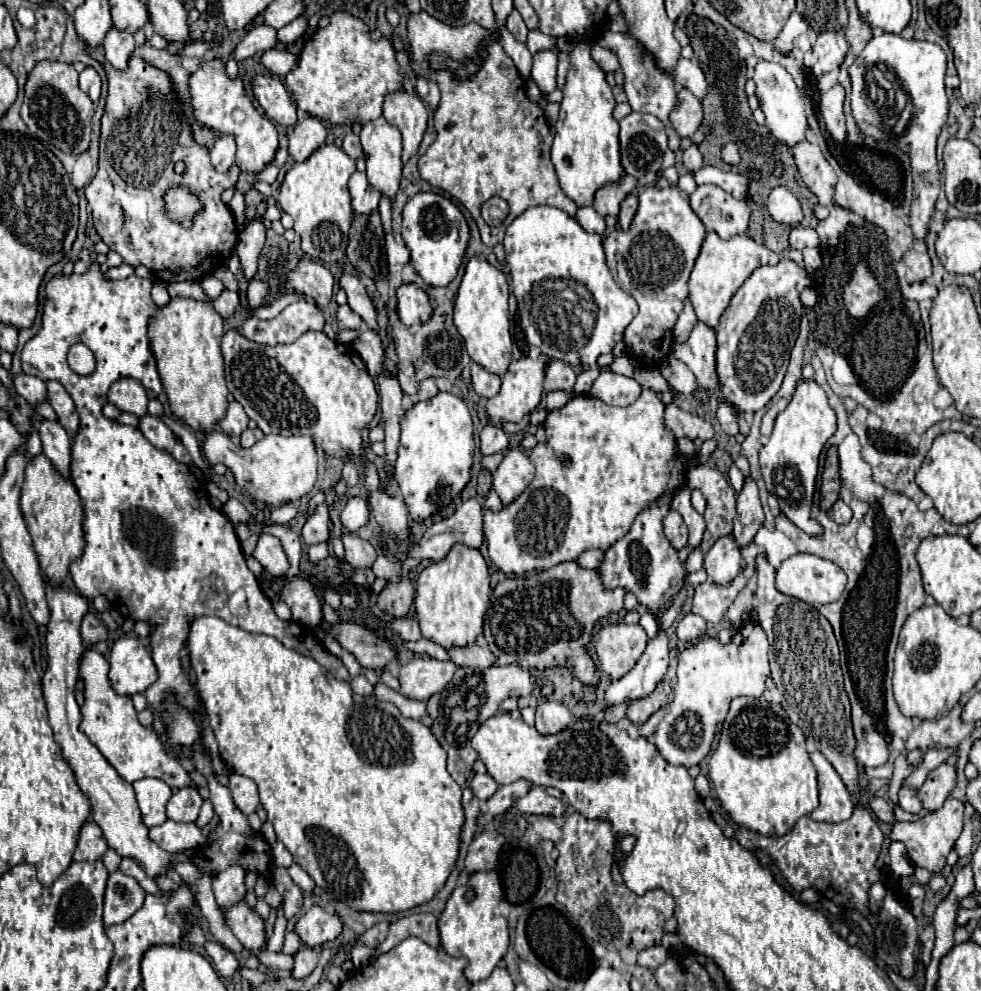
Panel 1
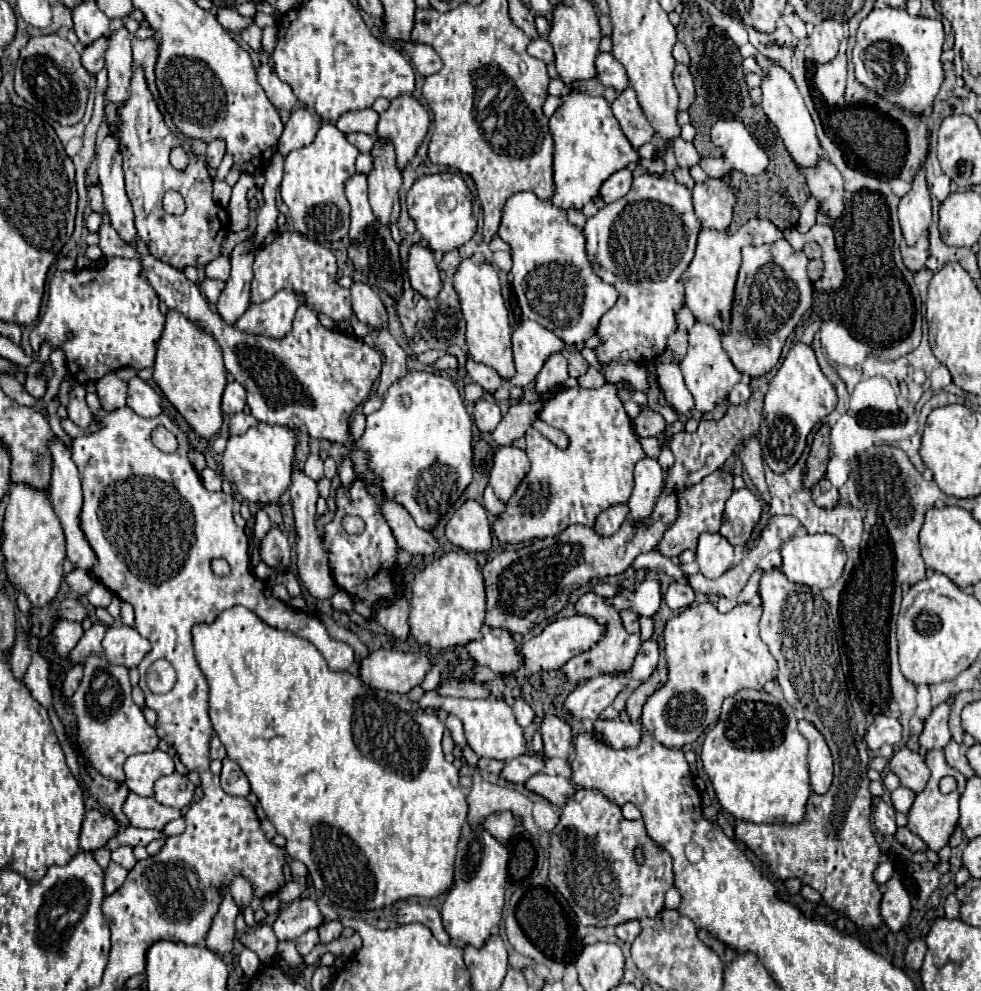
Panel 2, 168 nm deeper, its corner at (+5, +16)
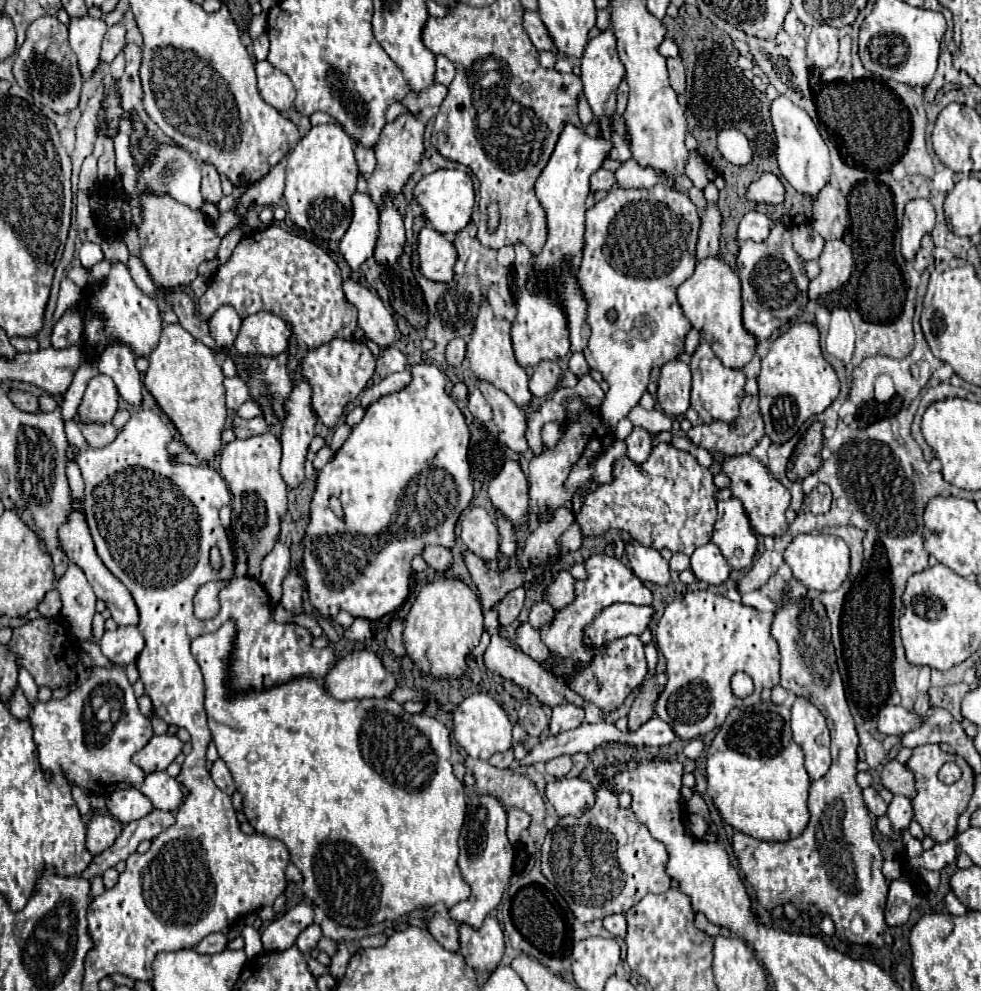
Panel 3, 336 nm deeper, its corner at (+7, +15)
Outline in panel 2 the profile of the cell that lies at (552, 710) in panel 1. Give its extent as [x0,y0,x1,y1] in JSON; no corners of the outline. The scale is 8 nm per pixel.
[541,714,571,758]

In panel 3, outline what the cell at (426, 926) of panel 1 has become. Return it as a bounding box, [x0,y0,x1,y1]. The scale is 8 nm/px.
[425,915,459,951]

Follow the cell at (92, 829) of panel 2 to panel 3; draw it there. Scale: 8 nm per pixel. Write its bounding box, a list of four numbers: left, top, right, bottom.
[87,815,123,855]

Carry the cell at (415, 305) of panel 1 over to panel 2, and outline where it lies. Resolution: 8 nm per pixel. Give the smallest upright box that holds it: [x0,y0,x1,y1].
[407,240,441,298]

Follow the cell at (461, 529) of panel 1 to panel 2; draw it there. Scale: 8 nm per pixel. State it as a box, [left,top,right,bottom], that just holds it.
[445,500,493,554]

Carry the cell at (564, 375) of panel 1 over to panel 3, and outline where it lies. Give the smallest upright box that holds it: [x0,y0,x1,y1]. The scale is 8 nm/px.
[529,361,563,397]

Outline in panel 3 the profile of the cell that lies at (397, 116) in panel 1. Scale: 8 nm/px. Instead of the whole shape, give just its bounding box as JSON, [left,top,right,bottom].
[367,113,425,213]

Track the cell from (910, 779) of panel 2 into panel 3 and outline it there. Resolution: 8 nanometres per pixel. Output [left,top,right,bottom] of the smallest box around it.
[881,759,917,799]

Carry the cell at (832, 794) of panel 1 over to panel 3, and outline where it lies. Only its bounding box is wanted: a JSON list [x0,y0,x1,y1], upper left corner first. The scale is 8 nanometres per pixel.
[791,697,831,781]

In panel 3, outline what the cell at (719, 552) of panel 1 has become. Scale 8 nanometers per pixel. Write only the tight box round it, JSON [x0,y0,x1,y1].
[691,541,731,585]

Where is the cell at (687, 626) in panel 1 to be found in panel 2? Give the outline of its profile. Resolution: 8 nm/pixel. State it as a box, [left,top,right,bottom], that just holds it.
[665,582,695,610]

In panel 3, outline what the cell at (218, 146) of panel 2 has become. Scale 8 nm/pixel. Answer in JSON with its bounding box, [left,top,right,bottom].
[201,163,223,203]

